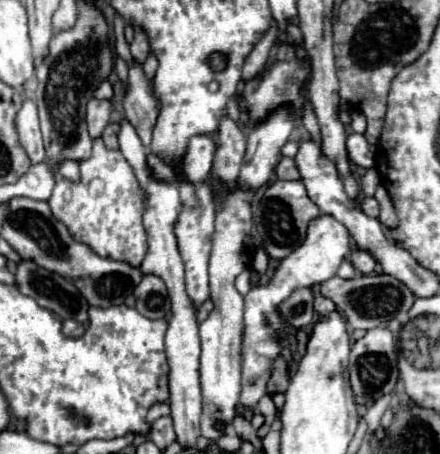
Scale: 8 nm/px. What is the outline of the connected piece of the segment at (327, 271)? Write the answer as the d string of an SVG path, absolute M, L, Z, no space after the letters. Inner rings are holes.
M319 215L311 221L307 239L299 249L279 261L271 281L267 285L253 285L251 291L245 295L245 327L243 327L243 341L241 341L241 355L243 355L243 369L241 369L241 397L239 397L239 411L243 417L251 419L255 413L261 397L267 395L267 381L271 377L271 369L275 359L285 349L283 341L291 337L291 325L281 315L281 303L291 297L293 291L301 287L319 285L325 277L333 277L343 261L349 255L349 231L343 223L335 221L331 215ZM281 331L283 339L277 337Z

